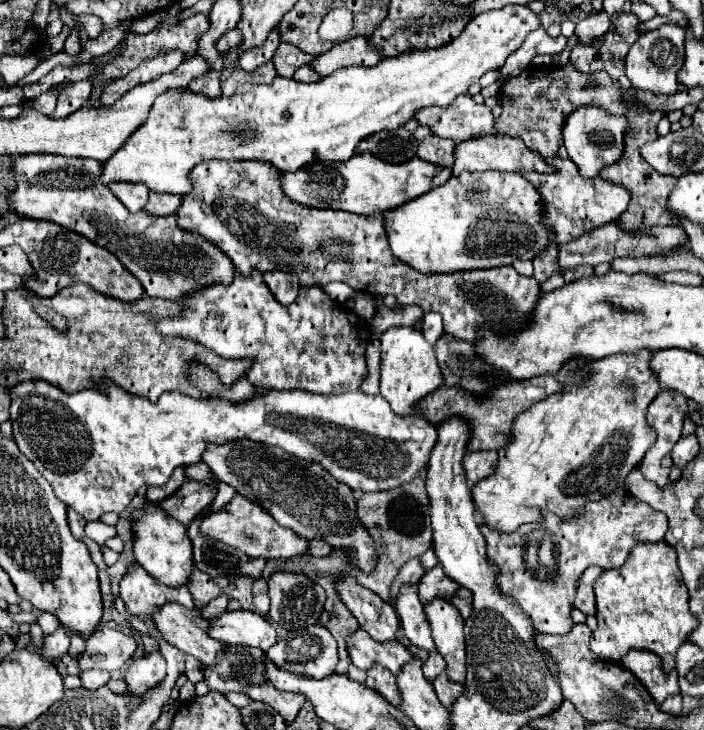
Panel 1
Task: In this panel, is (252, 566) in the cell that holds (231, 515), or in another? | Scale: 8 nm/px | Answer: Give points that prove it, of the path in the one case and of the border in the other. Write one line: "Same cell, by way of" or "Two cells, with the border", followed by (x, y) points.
Two cells, with the border (211, 510), (200, 524), (200, 530), (207, 539), (222, 541), (225, 545), (234, 547), (234, 550), (242, 551), (246, 556), (264, 557), (267, 561)

